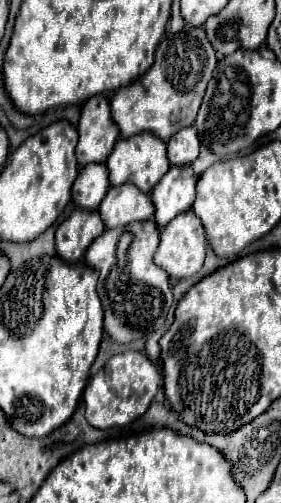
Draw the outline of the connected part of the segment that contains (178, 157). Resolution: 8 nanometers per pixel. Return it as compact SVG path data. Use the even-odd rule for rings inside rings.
M195 126L183 128L177 136L173 136L173 140L167 142L167 156L175 166L191 164L199 156L199 136Z

